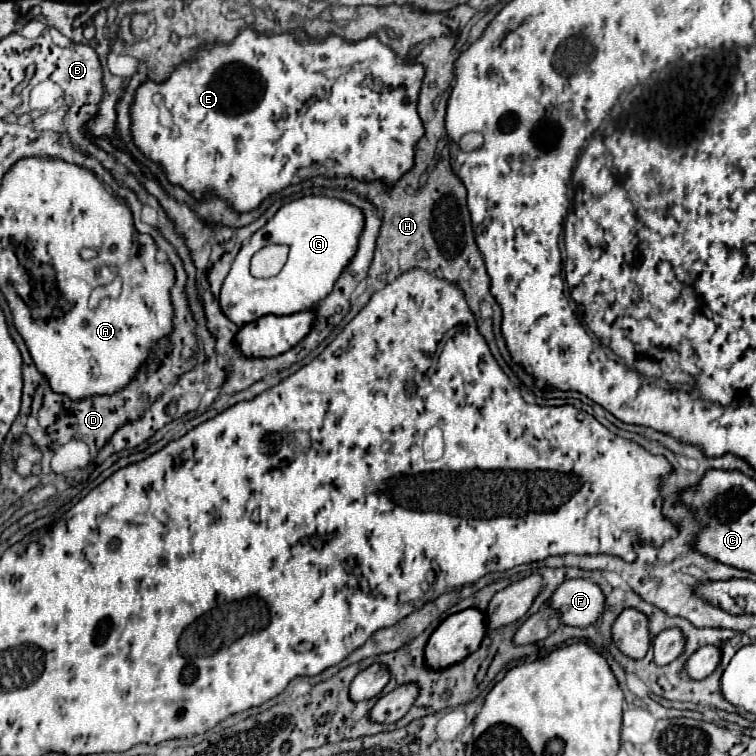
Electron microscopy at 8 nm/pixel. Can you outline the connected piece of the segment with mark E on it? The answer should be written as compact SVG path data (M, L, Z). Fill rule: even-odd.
M245 28L231 44L205 44L199 50L199 56L191 62L181 64L175 68L171 78L163 84L147 82L139 86L137 98L131 108L131 132L135 144L141 148L141 152L151 158L153 162L161 164L165 168L165 174L171 184L179 184L185 190L189 190L195 198L201 198L205 190L213 190L223 200L231 202L237 212L249 212L257 208L263 198L267 198L273 192L279 192L281 188L289 184L299 184L307 178L313 178L317 174L327 176L353 176L357 180L385 180L385 184L395 184L407 170L413 168L415 158L415 142L423 136L423 124L417 114L417 98L423 78L423 66L421 64L409 64L409 62L397 62L397 56L391 48L381 44L375 36L369 36L361 42L349 44L339 36L329 36L325 42L311 42L303 30L297 30L295 34L281 34L281 36L257 36L253 28ZM161 106L171 112L171 122L161 124Z

